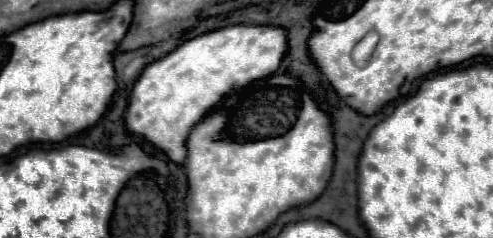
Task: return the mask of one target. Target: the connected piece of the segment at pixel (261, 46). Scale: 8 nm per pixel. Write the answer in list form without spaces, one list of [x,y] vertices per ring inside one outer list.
[[[231,25],[193,37],[145,67],[129,99],[125,113],[127,129],[143,135],[163,149],[171,161],[183,165],[187,159],[185,143],[193,125],[231,91],[273,75],[285,53],[287,31],[283,27]]]

